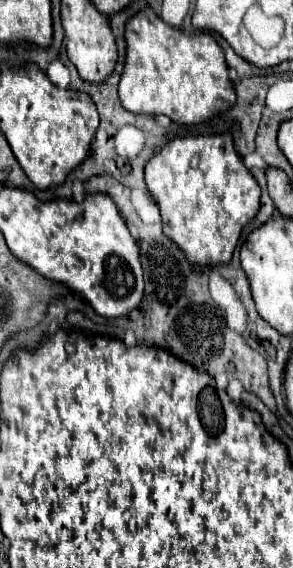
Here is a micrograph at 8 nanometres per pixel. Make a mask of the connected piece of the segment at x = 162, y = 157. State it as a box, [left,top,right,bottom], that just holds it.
[146,133,260,265]

